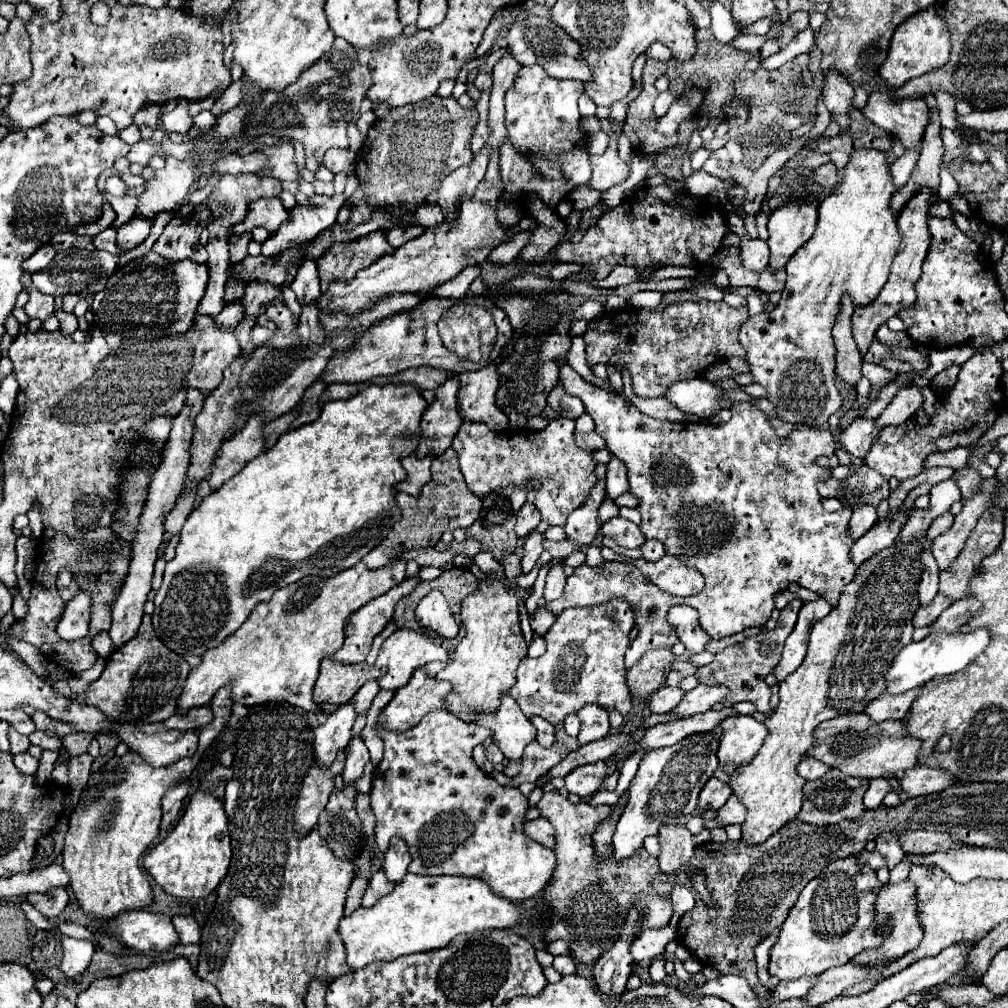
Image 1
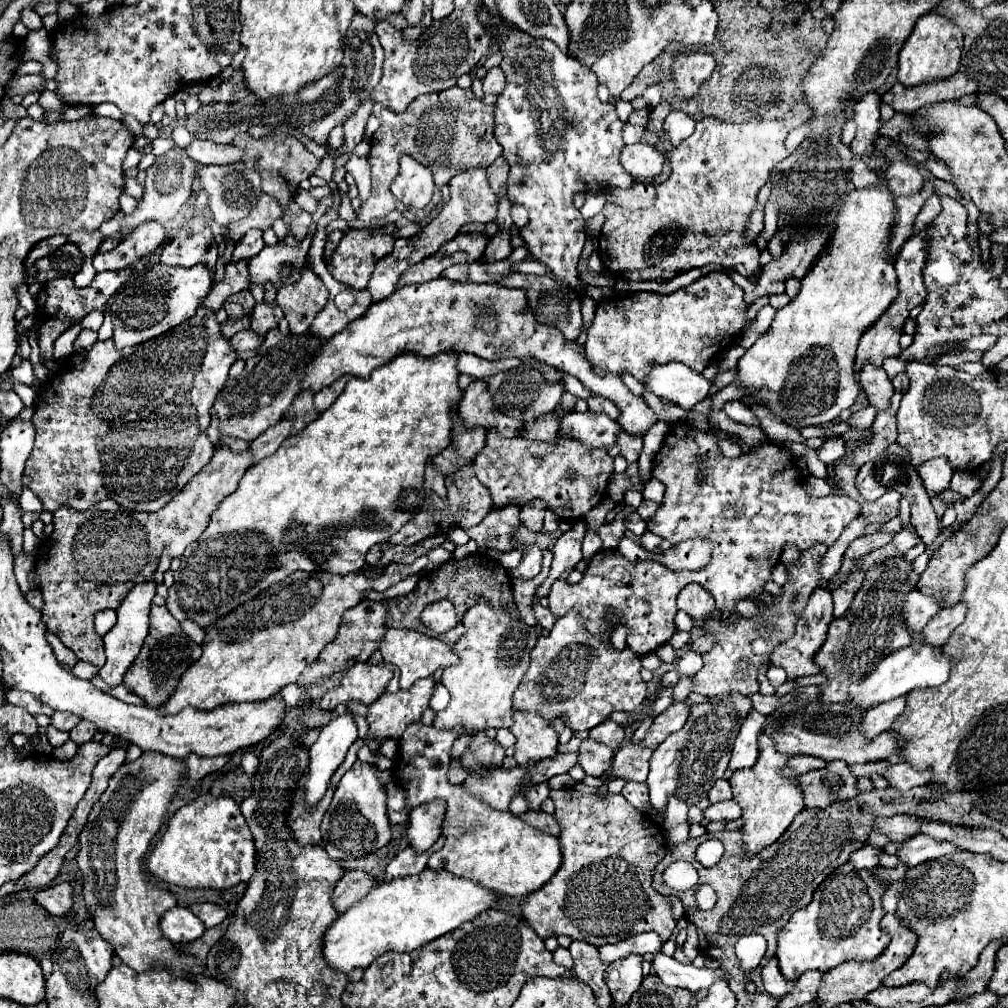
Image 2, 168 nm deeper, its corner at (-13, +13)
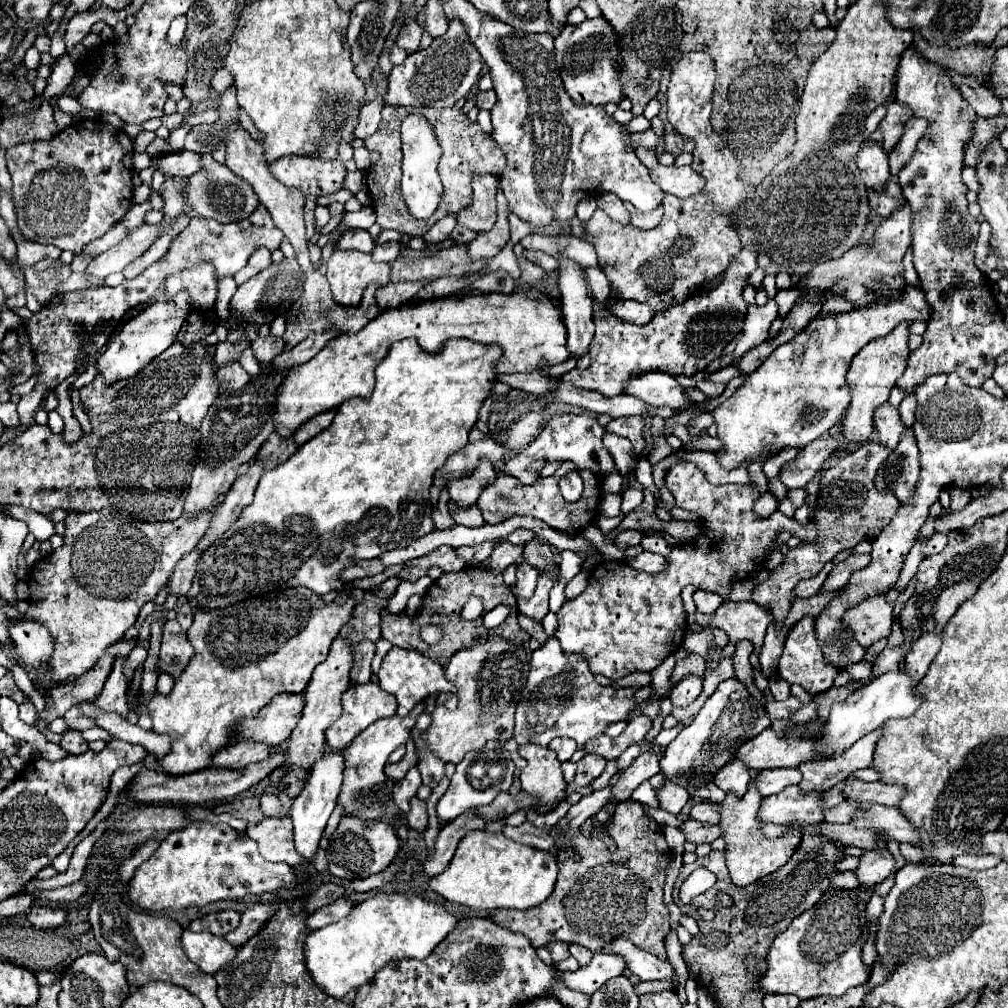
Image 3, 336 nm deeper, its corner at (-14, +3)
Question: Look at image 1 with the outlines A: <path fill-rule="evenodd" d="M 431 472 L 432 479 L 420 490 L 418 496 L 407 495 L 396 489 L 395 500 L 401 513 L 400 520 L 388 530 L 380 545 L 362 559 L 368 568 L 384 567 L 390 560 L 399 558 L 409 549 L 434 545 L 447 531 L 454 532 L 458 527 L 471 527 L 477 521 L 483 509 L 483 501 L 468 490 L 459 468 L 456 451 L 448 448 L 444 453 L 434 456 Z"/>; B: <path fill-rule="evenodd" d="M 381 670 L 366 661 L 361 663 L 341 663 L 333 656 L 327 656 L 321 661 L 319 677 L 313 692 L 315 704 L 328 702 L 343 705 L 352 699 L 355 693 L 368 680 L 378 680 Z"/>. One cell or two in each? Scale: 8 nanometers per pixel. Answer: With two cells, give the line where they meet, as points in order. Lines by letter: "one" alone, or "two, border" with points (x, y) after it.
A: one
B: one

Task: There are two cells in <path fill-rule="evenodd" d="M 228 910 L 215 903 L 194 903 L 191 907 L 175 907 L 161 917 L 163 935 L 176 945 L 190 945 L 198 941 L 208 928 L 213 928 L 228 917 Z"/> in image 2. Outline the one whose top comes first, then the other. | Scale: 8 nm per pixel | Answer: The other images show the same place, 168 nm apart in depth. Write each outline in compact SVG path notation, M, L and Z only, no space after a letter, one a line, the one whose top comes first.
M194 903L190 909L191 912L205 924L206 929L221 924L229 915L227 909L215 903Z
M175 907L161 917L160 928L163 935L176 945L190 945L198 941L206 931L206 926L191 912L190 907Z

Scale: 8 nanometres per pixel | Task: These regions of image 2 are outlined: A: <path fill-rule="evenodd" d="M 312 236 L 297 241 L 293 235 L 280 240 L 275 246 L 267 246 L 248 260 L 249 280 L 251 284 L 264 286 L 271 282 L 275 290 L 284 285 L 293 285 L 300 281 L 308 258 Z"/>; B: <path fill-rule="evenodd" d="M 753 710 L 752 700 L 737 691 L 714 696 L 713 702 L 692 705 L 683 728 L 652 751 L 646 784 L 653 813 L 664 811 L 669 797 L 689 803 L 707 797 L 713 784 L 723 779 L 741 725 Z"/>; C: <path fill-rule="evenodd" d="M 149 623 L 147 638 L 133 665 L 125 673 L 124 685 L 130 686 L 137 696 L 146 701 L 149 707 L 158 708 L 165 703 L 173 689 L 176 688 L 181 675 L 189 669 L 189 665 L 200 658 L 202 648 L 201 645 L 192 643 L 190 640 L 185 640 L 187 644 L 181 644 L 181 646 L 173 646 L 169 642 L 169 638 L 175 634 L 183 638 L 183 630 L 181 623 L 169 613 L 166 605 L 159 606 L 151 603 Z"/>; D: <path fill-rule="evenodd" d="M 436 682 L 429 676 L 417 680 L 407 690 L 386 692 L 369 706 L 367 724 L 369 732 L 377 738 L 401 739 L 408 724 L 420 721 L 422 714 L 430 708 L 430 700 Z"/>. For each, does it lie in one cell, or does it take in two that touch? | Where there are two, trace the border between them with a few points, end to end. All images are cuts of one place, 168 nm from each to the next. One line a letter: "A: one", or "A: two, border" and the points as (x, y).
A: one
B: one
C: one
D: one

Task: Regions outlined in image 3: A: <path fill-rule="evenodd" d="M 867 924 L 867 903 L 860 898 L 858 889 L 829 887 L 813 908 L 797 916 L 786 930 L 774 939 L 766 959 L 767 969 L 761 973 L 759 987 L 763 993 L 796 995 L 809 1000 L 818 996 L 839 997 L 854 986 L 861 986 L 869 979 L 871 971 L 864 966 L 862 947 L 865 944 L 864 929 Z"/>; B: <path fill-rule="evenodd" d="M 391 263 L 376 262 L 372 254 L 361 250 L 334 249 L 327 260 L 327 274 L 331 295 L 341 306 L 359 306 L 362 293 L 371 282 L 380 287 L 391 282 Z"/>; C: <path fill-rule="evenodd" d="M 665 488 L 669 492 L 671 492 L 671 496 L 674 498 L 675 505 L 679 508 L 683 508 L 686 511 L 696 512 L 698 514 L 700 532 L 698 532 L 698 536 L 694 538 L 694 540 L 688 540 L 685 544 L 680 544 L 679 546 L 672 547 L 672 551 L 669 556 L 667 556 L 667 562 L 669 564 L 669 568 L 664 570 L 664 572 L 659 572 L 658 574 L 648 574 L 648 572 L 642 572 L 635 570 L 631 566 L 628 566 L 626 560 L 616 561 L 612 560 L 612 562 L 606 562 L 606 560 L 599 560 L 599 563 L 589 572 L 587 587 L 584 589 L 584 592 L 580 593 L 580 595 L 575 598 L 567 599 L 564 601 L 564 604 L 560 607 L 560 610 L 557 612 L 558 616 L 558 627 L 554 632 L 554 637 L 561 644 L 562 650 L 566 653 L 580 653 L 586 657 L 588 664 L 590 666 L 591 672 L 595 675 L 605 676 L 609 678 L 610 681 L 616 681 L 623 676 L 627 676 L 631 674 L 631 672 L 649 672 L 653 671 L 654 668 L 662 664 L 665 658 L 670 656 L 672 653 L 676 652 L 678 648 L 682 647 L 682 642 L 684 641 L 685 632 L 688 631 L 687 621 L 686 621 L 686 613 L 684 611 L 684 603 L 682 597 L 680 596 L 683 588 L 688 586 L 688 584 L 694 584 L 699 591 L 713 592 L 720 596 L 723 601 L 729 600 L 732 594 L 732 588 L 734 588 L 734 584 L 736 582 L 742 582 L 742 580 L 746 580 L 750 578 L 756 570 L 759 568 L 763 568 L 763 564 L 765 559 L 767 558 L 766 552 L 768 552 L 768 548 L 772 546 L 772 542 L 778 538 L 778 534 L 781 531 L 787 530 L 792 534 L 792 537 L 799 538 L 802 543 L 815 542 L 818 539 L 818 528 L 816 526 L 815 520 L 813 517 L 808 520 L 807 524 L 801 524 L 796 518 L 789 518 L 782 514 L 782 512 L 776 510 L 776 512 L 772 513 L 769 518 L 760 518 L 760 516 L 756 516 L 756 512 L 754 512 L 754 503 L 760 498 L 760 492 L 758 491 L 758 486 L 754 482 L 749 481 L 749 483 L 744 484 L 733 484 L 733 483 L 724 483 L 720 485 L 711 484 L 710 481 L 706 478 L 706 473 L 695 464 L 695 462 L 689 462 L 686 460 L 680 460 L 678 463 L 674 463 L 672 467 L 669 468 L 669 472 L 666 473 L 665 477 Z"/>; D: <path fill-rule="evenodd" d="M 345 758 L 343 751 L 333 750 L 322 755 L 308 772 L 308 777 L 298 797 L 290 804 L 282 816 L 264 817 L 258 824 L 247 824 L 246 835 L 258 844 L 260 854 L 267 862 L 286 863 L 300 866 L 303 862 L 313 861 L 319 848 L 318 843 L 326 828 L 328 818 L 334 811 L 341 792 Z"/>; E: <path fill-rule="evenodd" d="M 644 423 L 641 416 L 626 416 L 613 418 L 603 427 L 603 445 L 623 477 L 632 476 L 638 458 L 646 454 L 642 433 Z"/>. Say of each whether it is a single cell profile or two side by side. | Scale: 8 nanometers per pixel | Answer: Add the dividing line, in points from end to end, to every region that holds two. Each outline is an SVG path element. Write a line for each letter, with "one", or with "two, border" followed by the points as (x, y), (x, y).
A: one
B: one
C: one
D: two, border (288, 809), (292, 821), (294, 847), (307, 860)
E: two, border (605, 431), (627, 437), (632, 443), (633, 453), (637, 458)

